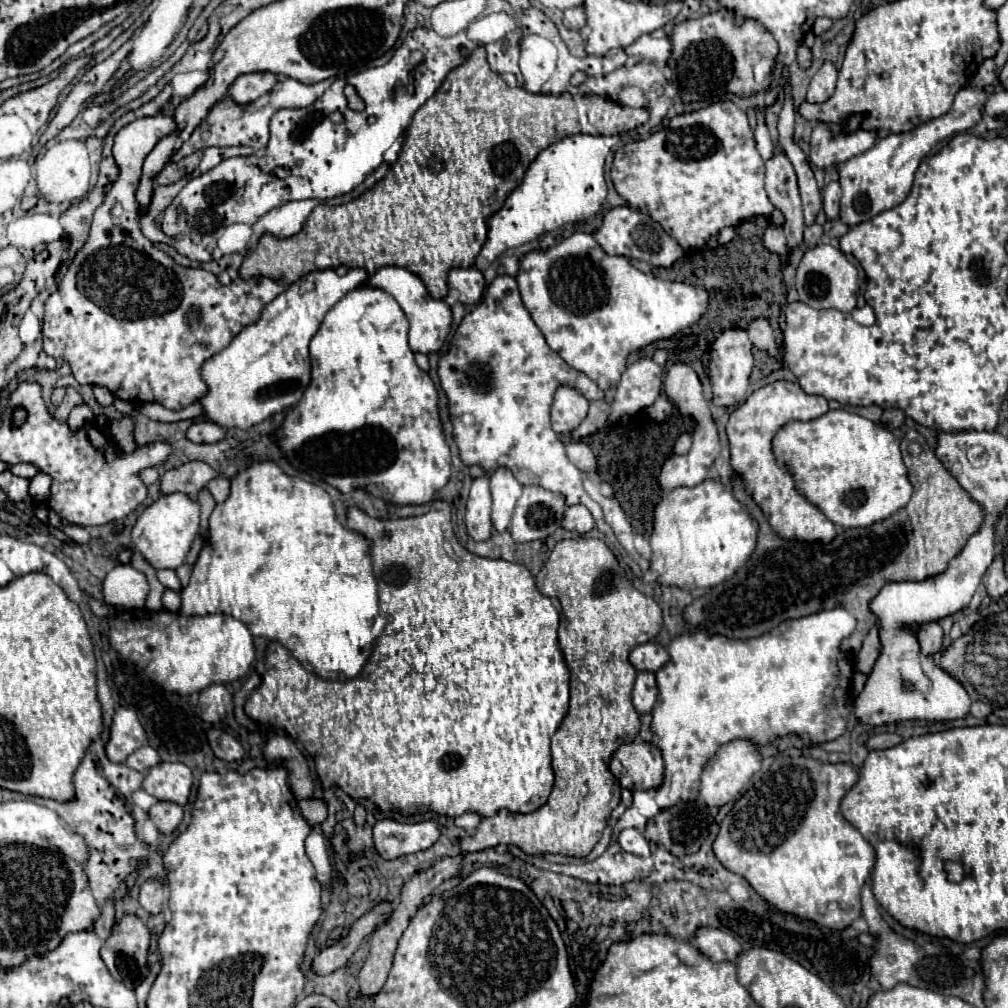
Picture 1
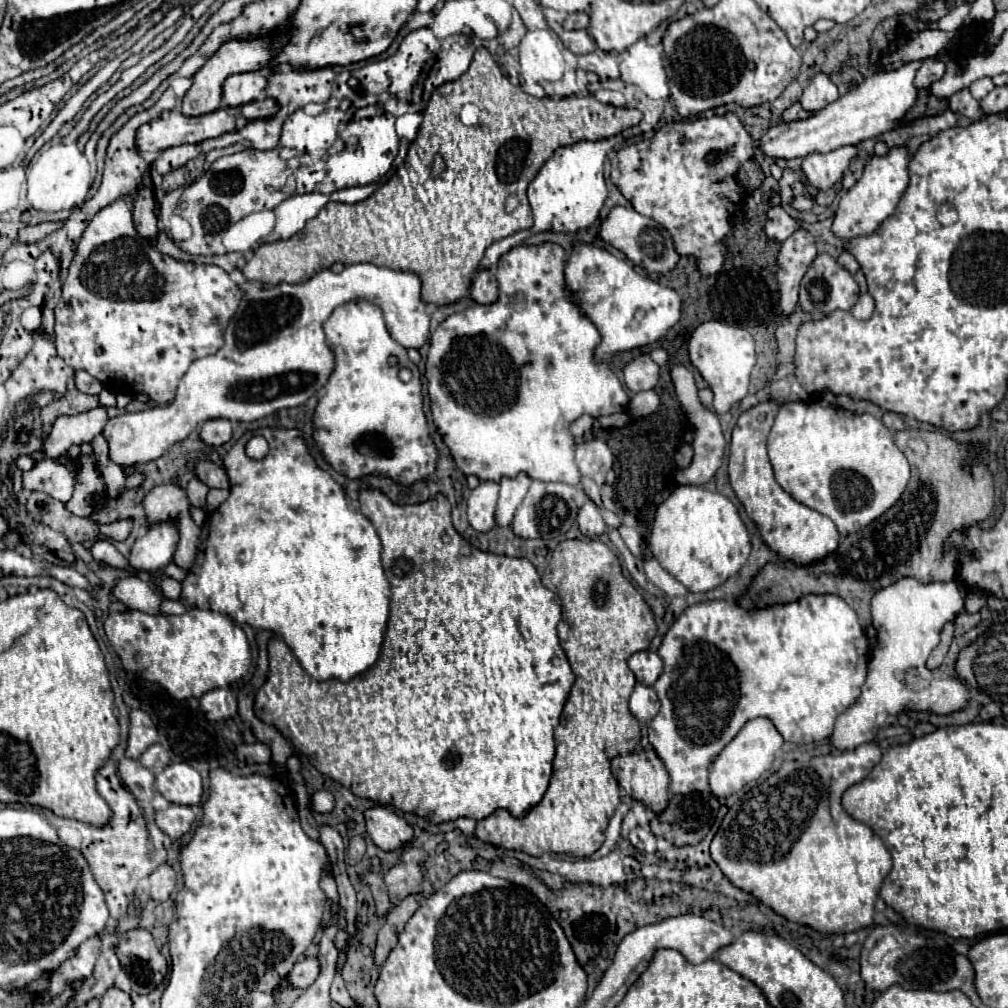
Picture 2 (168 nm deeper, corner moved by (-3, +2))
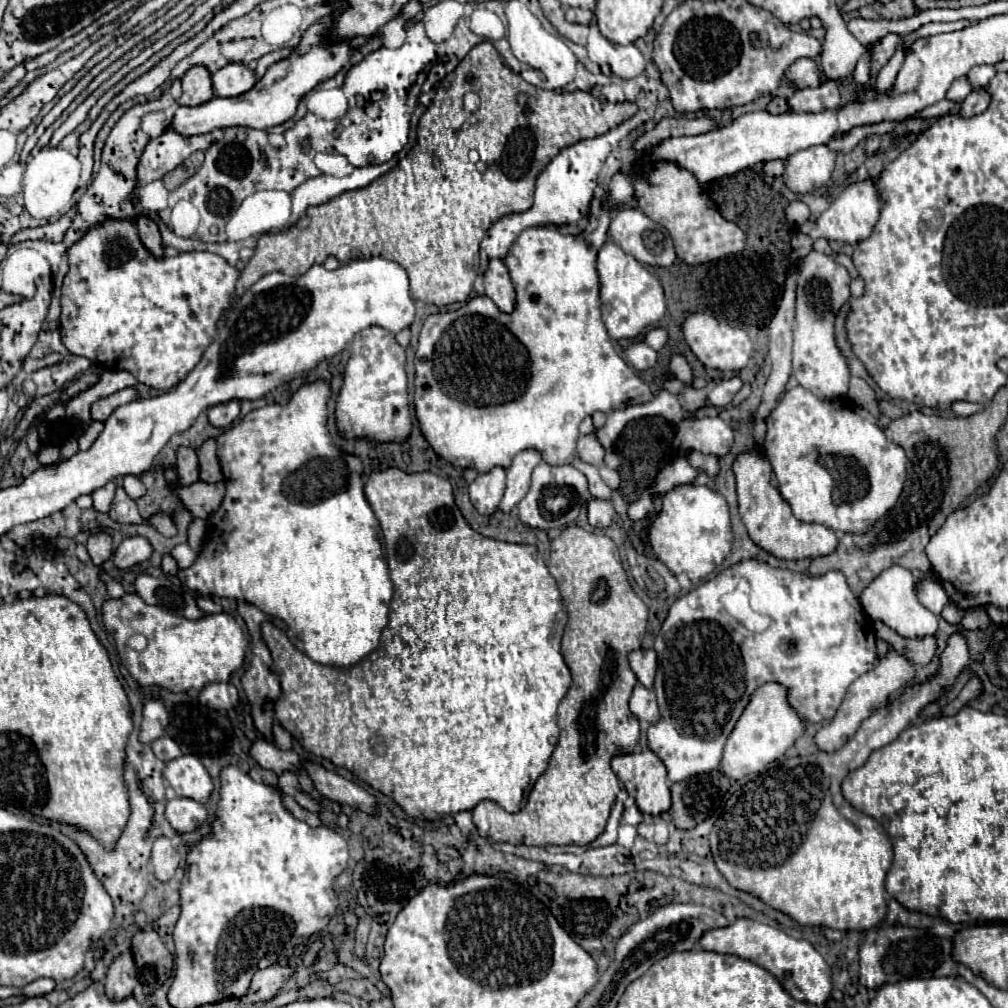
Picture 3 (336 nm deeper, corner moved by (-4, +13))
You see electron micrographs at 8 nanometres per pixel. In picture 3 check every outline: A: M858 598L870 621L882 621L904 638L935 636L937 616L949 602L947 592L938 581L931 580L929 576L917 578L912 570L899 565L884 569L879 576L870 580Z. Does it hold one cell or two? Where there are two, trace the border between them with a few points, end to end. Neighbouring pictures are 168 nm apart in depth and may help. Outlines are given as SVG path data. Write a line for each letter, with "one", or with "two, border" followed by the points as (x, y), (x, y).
A: two, border (920, 578), (914, 585), (918, 600), (936, 616)

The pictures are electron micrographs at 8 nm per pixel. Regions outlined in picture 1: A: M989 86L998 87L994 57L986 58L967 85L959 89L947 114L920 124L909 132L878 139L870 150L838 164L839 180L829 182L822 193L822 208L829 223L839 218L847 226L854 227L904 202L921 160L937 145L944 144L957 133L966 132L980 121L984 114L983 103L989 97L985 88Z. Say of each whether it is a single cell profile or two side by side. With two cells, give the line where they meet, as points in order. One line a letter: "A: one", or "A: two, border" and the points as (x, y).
A: two, border (838, 180), (841, 191), (838, 217)

